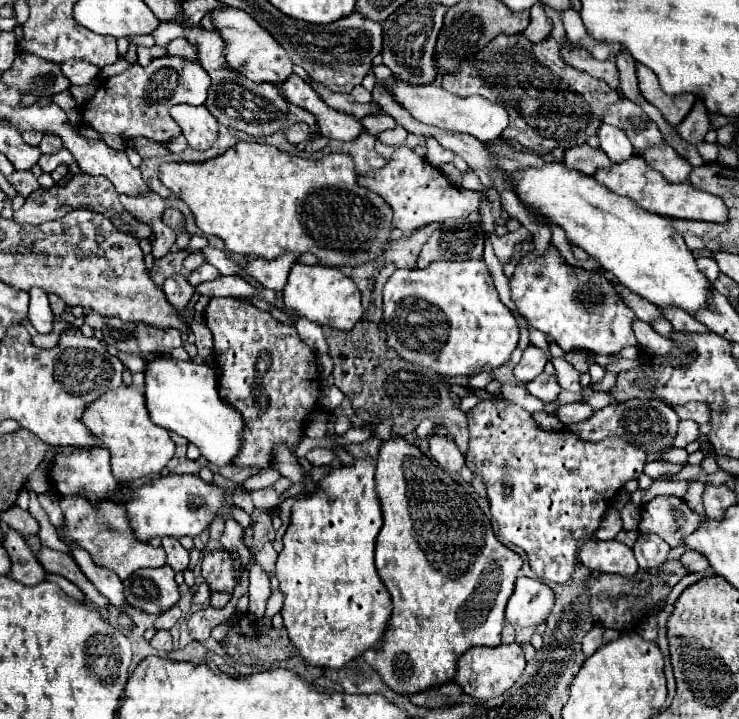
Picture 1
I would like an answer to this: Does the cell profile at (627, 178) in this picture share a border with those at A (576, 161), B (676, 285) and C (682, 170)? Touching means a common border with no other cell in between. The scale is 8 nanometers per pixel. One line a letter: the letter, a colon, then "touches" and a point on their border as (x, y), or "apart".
A: touches (602, 167)
B: touches (628, 197)
C: touches (659, 172)

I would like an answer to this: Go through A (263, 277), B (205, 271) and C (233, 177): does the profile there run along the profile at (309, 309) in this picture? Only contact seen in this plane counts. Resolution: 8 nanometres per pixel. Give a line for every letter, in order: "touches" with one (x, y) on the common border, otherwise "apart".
A: touches (288, 274)
B: apart
C: touches (332, 266)

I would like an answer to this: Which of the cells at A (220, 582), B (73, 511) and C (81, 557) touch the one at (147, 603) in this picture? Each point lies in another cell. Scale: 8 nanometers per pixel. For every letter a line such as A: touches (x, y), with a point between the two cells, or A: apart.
A: apart
B: touches (143, 568)
C: touches (123, 593)

